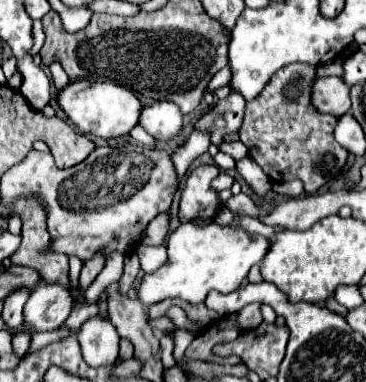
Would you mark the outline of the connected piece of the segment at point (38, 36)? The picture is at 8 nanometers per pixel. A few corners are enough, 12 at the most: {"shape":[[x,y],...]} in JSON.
{"shape":[[41,19],[33,21],[33,46],[30,53],[39,53],[45,41]]}

